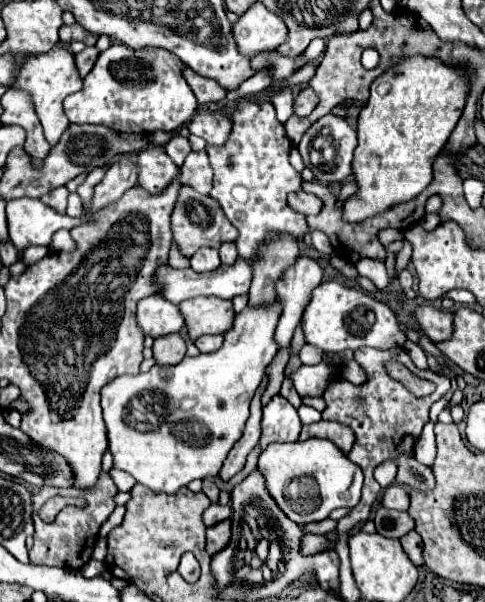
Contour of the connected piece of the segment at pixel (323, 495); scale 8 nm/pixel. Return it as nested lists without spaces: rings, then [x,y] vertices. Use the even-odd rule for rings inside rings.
[[[307,439],[295,443],[271,443],[257,463],[269,495],[277,507],[297,525],[323,521],[337,507],[355,507],[361,499],[363,471],[351,463],[335,443],[327,439]]]

